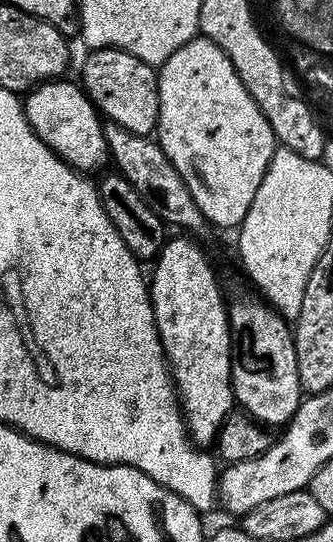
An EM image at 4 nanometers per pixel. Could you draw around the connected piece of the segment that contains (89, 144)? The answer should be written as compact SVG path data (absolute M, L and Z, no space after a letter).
M50 80L40 82L24 95L25 115L31 128L67 165L78 172L97 170L110 161L109 148L105 139L105 127L89 95L76 81Z

